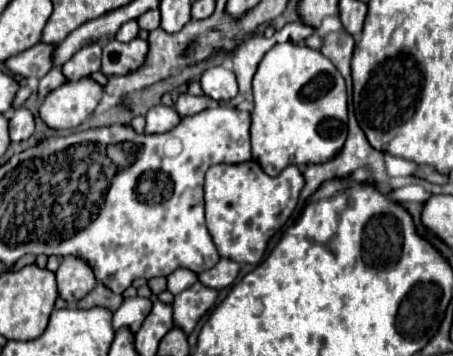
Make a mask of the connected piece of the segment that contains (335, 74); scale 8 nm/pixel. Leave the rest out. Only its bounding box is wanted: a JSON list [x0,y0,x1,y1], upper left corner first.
[252,43,348,177]

